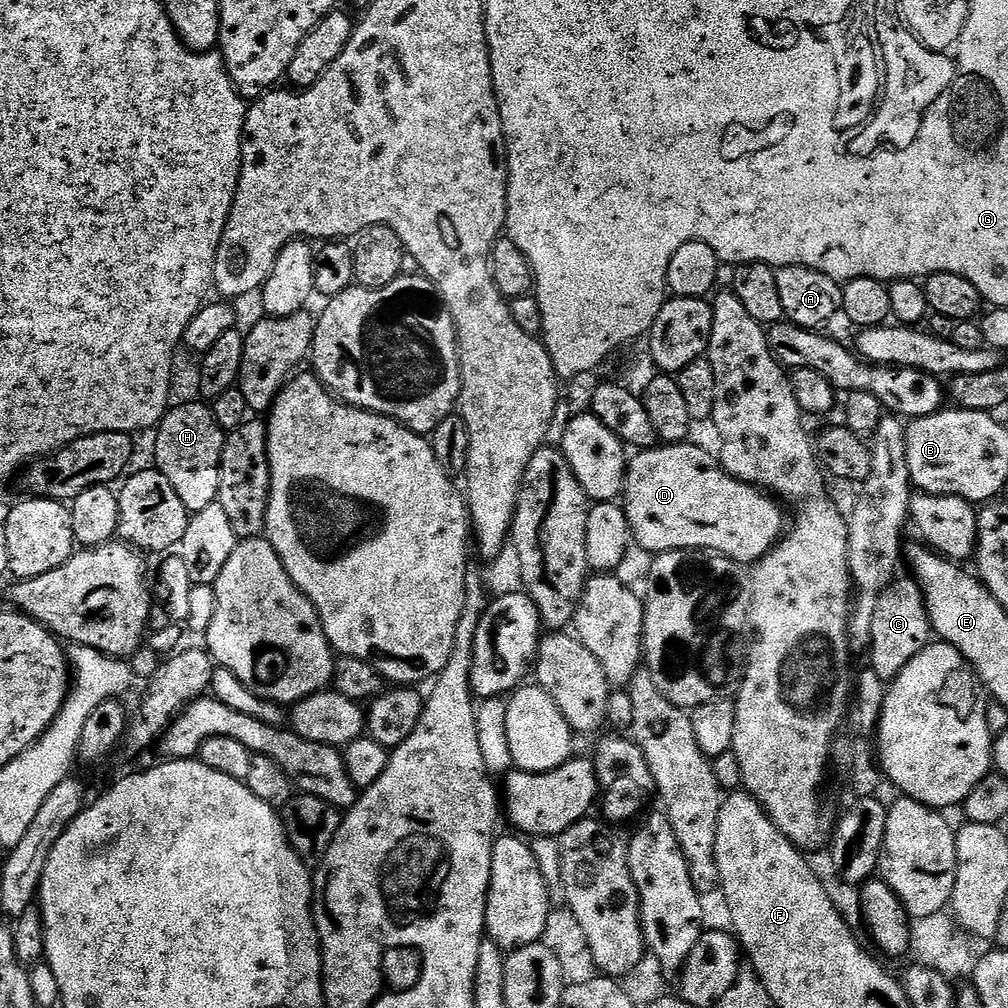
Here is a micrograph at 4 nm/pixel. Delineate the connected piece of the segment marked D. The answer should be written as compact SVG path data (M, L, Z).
M692 443L645 448L637 451L633 460L631 457L627 461L622 507L630 522L635 547L645 548L651 554L695 548L702 552L716 552L741 566L755 565L786 531L786 516L784 520L781 505L767 491L733 478L713 453L711 456L706 449Z

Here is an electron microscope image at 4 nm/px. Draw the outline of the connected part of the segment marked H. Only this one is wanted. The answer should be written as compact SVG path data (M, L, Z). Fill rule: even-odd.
M180 404L169 407L163 420L155 429L155 467L174 486L182 506L189 514L206 510L206 506L217 503L218 474L224 449L226 433L218 426L211 407L204 404Z

